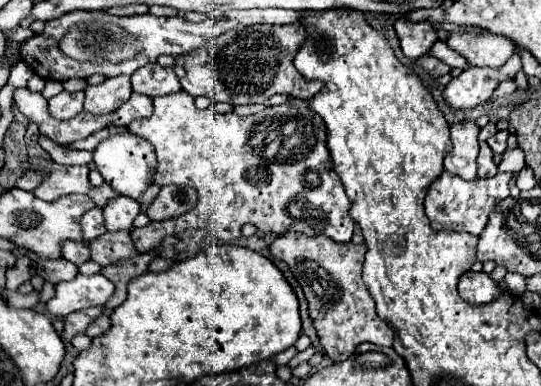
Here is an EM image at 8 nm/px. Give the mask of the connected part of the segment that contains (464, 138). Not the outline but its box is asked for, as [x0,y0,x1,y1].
[446,121,478,181]

